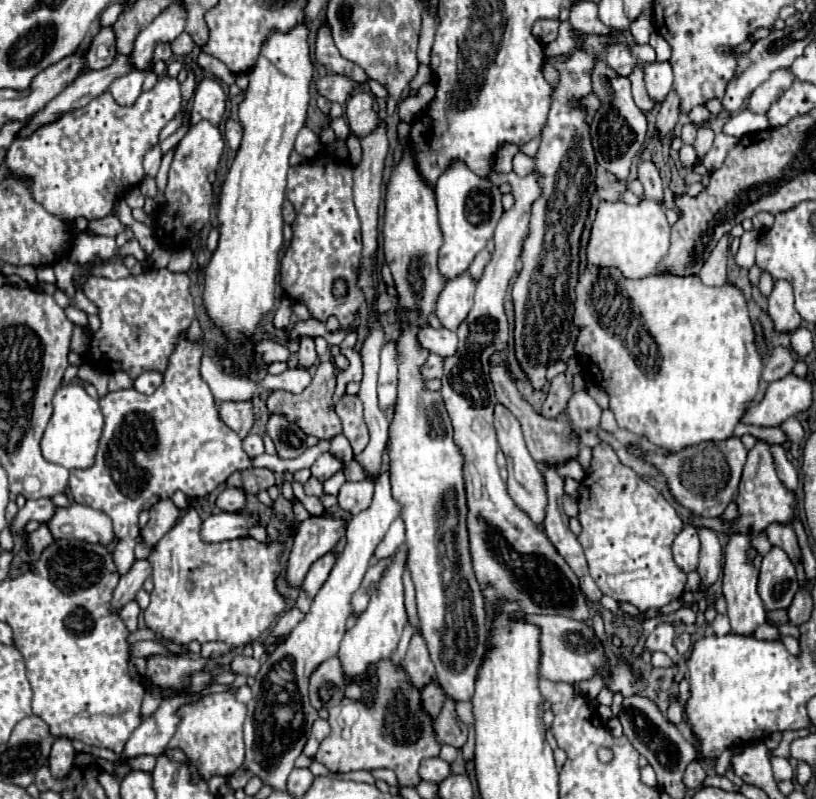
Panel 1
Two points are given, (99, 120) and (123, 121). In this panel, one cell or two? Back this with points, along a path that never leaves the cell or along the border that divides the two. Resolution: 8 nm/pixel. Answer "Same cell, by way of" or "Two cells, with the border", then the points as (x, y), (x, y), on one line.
Same cell, by way of (101, 117), (110, 119)

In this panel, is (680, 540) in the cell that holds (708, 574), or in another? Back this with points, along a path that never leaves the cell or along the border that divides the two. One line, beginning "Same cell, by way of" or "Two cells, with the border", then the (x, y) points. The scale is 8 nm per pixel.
Two cells, with the border (697, 570), (701, 550), (698, 530)

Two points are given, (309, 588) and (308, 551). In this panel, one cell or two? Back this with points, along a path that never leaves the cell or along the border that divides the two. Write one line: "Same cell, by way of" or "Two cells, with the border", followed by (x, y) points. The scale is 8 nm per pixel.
Two cells, with the border (300, 587), (311, 565), (317, 559), (323, 557), (323, 555), (331, 552)

